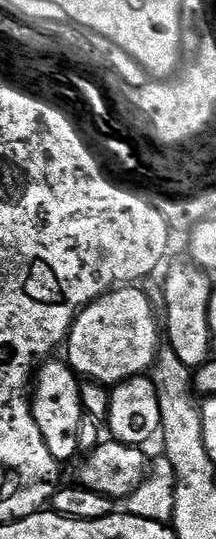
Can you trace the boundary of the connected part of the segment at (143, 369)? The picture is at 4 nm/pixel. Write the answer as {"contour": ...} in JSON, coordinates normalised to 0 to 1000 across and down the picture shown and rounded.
{"contour":[[[542,534],[477,545],[454,557],[421,560],[356,586],[352,599],[315,614],[306,629],[306,670],[375,703],[458,709],[505,720],[542,709],[579,709],[606,701],[681,696],[722,677],[722,653],[750,640],[750,605],[722,599],[727,570],[690,557],[681,544],[648,534]]]}

